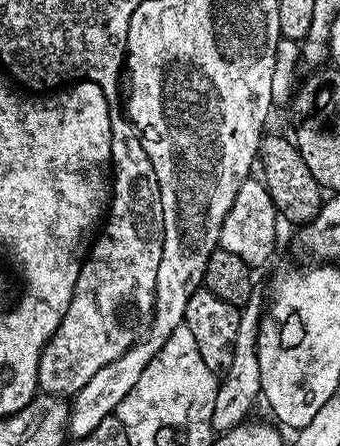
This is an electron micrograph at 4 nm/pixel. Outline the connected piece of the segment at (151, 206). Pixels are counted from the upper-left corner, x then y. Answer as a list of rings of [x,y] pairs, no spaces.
[[[111,101],[108,105],[110,124],[112,125],[112,198],[108,204],[109,218],[101,228],[102,236],[95,238],[83,258],[82,268],[76,277],[72,301],[60,329],[44,345],[40,353],[38,366],[38,390],[47,395],[72,397],[91,377],[96,377],[99,369],[104,369],[116,361],[130,348],[139,342],[144,328],[154,314],[154,290],[156,289],[156,269],[160,269],[160,257],[164,245],[162,228],[162,202],[156,173],[152,169],[150,154],[144,149],[133,123],[123,114],[121,102]]]

